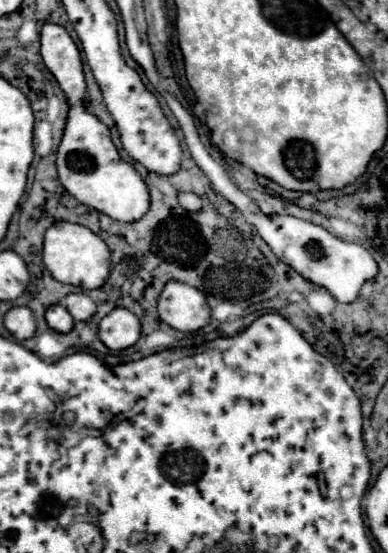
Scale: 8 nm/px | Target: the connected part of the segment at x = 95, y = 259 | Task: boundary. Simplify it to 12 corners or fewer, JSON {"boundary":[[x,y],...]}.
{"boundary":[[54,223],[42,261],[56,281],[100,287],[108,247],[84,225]]}

